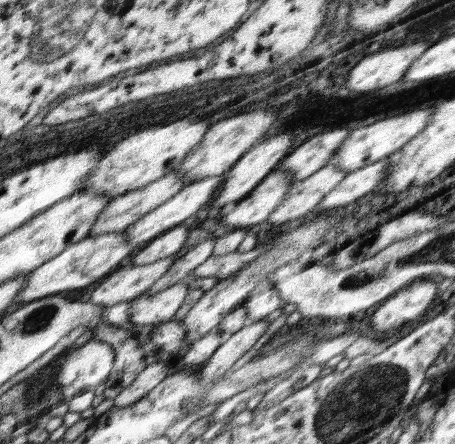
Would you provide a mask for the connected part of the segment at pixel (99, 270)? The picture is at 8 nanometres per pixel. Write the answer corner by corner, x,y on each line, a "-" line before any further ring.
127,230
108,232
99,236
89,236
81,243
66,248
61,255
54,257
49,263
42,264
37,270
30,272
25,288
14,300
14,305
28,304
30,301
56,295
62,291
74,291
87,288
96,281
101,281
118,269
122,260
130,256
135,246
127,240

